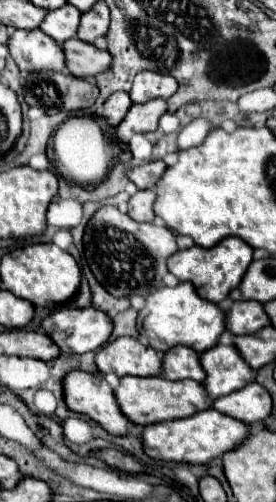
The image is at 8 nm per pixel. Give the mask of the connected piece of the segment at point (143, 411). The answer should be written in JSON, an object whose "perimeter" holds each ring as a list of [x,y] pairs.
{"perimeter":[[[126,376],[120,380],[120,386],[114,390],[116,400],[122,408],[122,412],[140,426],[156,424],[162,420],[176,420],[176,418],[186,418],[194,416],[196,412],[202,412],[210,408],[210,396],[206,394],[204,386],[194,382],[194,380],[182,380],[174,382],[162,376],[150,376],[150,378],[140,378],[140,376]]]}

